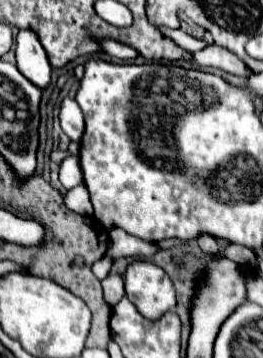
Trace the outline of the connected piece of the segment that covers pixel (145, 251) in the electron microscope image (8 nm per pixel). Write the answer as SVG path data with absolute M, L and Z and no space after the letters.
M113 229L113 239L109 241L107 257L115 261L117 257L153 257L159 251L157 245L135 239L127 235L123 229Z

